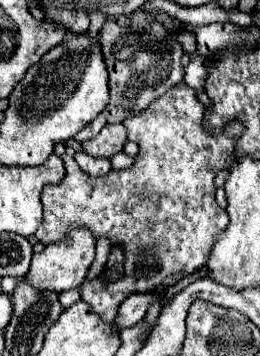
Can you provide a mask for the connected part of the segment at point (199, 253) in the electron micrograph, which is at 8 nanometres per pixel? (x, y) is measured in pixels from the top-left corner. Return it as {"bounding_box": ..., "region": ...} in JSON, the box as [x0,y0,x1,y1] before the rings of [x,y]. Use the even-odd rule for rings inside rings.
{"bounding_box":[35,82,235,320],"region":[[[185,82],[175,84],[175,86],[169,88],[169,92],[165,92],[161,98],[153,100],[153,104],[149,104],[149,108],[147,108],[145,112],[141,112],[139,116],[133,116],[133,118],[125,118],[125,120],[123,120],[123,124],[125,124],[125,128],[127,128],[127,138],[139,144],[139,154],[135,156],[133,166],[129,166],[129,168],[125,168],[125,170],[109,172],[107,176],[101,176],[101,178],[93,178],[93,176],[89,176],[89,174],[85,174],[85,172],[81,170],[73,156],[63,154],[63,162],[65,162],[65,168],[67,168],[67,176],[63,178],[63,182],[61,182],[59,186],[47,186],[47,188],[43,190],[43,198],[41,198],[41,200],[43,200],[43,204],[45,204],[45,216],[43,216],[43,222],[45,222],[45,224],[41,224],[39,230],[35,232],[35,236],[37,236],[39,242],[43,242],[43,244],[47,246],[47,244],[55,244],[55,242],[67,240],[67,234],[69,234],[69,230],[71,230],[73,226],[85,226],[87,230],[93,232],[95,238],[101,238],[101,236],[103,236],[103,238],[111,240],[113,246],[115,246],[115,244],[121,246],[123,252],[125,252],[125,264],[123,264],[123,276],[121,276],[121,278],[117,278],[115,282],[105,282],[105,274],[101,274],[99,278],[87,280],[87,282],[81,286],[81,298],[83,298],[85,302],[89,302],[89,304],[93,306],[93,310],[95,310],[101,318],[105,318],[105,320],[115,320],[117,308],[121,306],[121,302],[123,302],[129,294],[135,294],[135,292],[151,292],[153,288],[159,288],[157,284],[173,286],[173,284],[179,282],[181,278],[185,278],[185,276],[197,272],[197,270],[205,264],[205,260],[209,258],[211,246],[215,244],[215,238],[217,238],[217,236],[227,228],[227,224],[229,224],[227,212],[225,212],[223,208],[219,208],[219,204],[215,202],[215,184],[213,184],[213,180],[215,180],[217,172],[229,168],[229,164],[233,162],[233,160],[231,160],[231,154],[233,154],[233,144],[235,144],[235,142],[233,142],[233,140],[225,142],[223,138],[207,136],[205,130],[203,130],[203,124],[201,124],[203,114],[205,114],[205,106],[197,100],[195,90],[189,88]]]}

